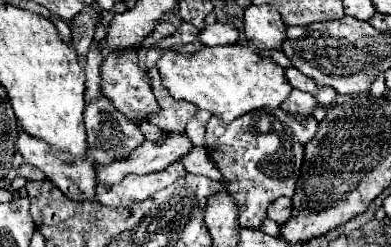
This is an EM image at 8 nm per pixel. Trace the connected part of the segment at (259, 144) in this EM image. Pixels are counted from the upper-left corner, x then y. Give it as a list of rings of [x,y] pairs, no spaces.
[[[264,107],[264,109],[250,111],[228,125],[222,123],[218,117],[212,117],[208,121],[206,149],[210,151],[210,157],[216,163],[216,167],[222,171],[226,189],[240,209],[240,217],[238,217],[240,227],[258,227],[262,223],[262,219],[266,217],[266,207],[276,197],[280,197],[280,195],[292,197],[294,195],[294,187],[298,181],[300,163],[302,163],[302,147],[310,137],[314,137],[316,127],[318,127],[318,121],[314,117],[292,115],[292,113],[282,111],[280,107],[276,107],[276,109]]]

